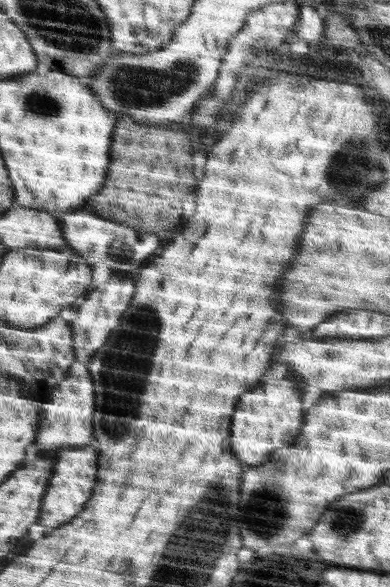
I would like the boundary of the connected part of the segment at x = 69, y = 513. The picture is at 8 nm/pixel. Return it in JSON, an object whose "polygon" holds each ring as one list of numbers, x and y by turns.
{"polygon":[[93,447,85,449,69,449,69,451,59,451,59,461,57,461,57,473,53,475,49,493,45,497,45,509,41,515,41,523,45,527,57,529,73,521,89,503,93,497,93,491,99,481,99,451]]}

